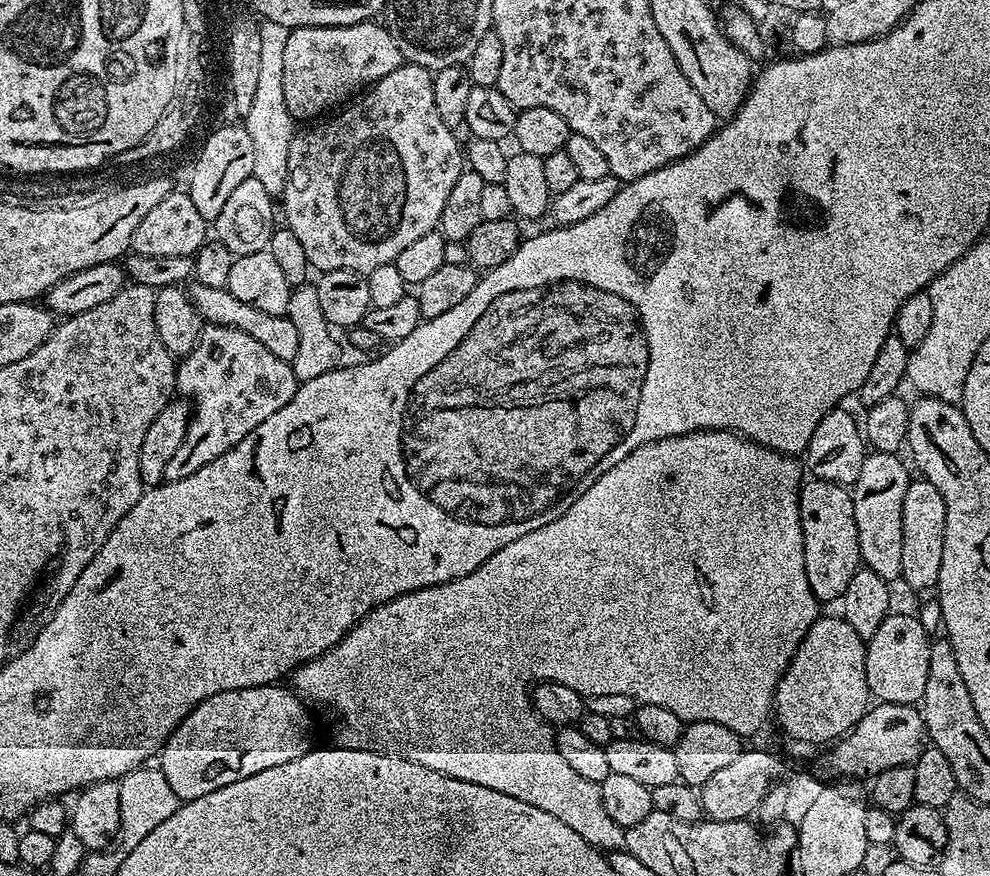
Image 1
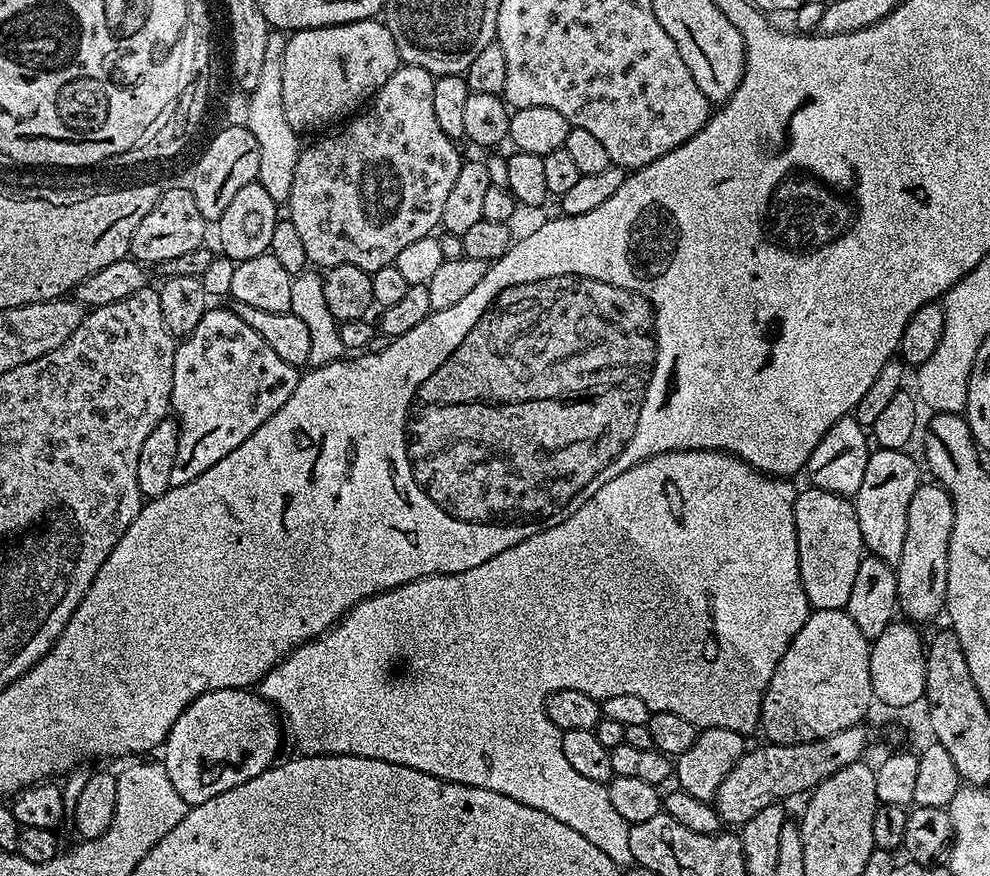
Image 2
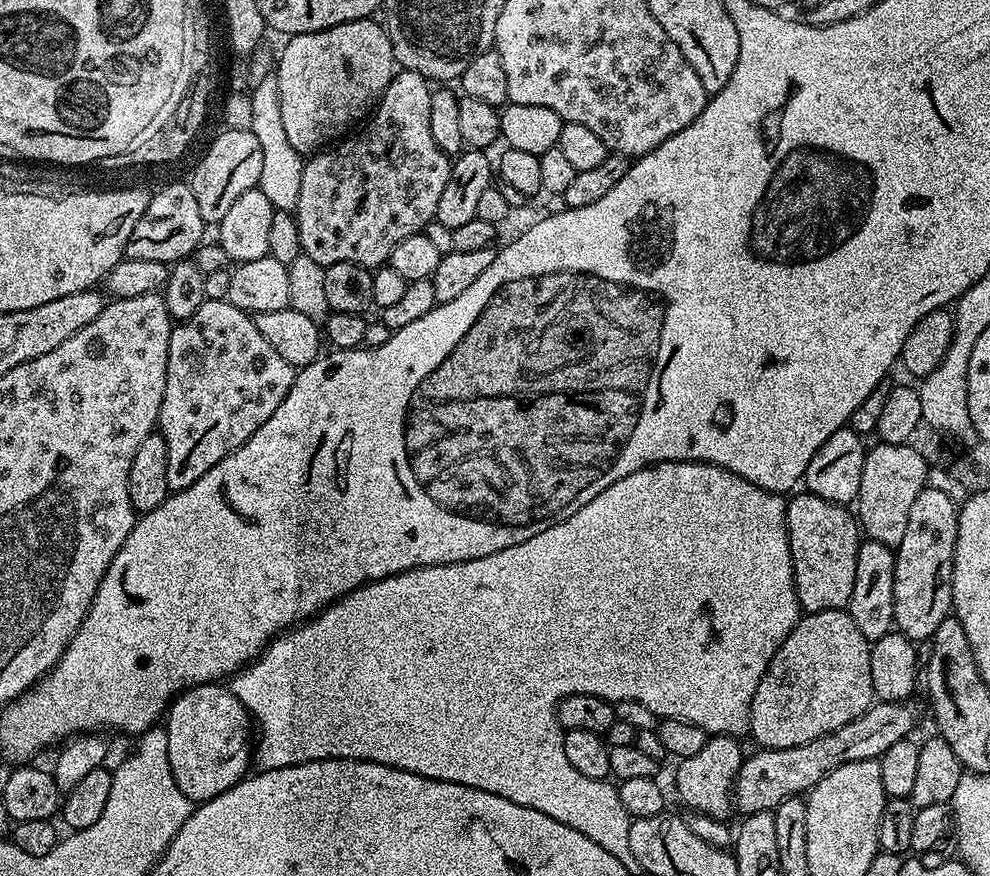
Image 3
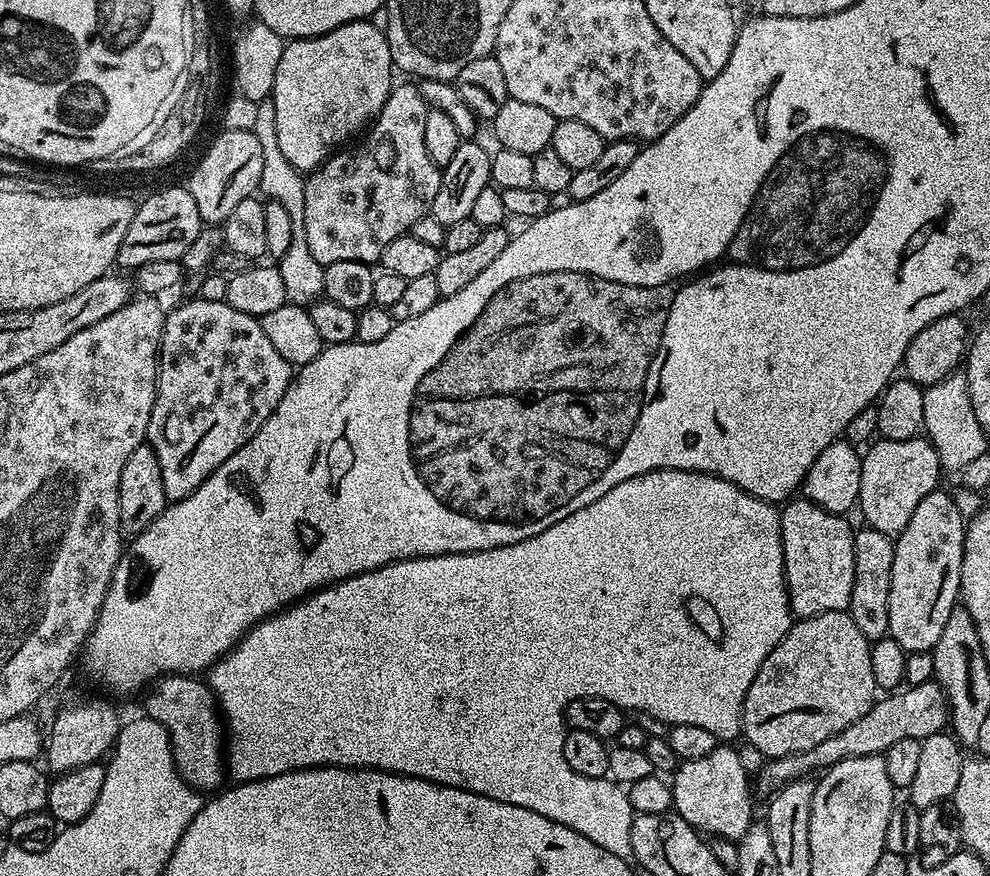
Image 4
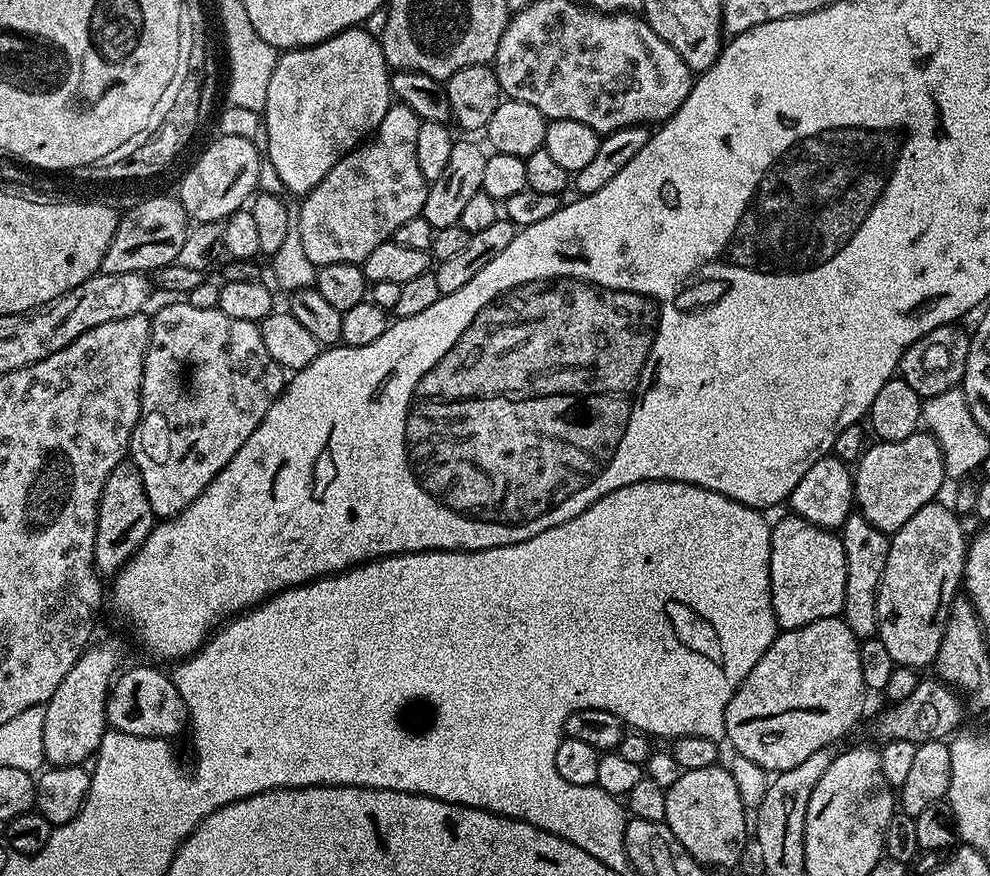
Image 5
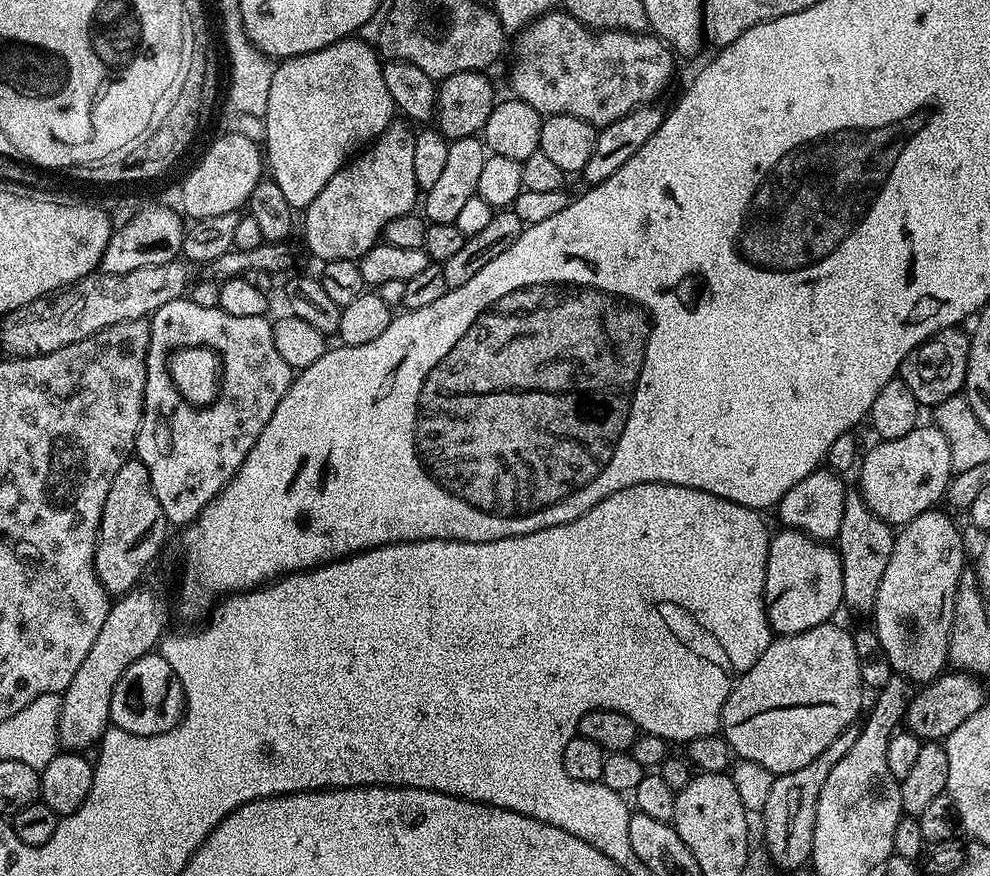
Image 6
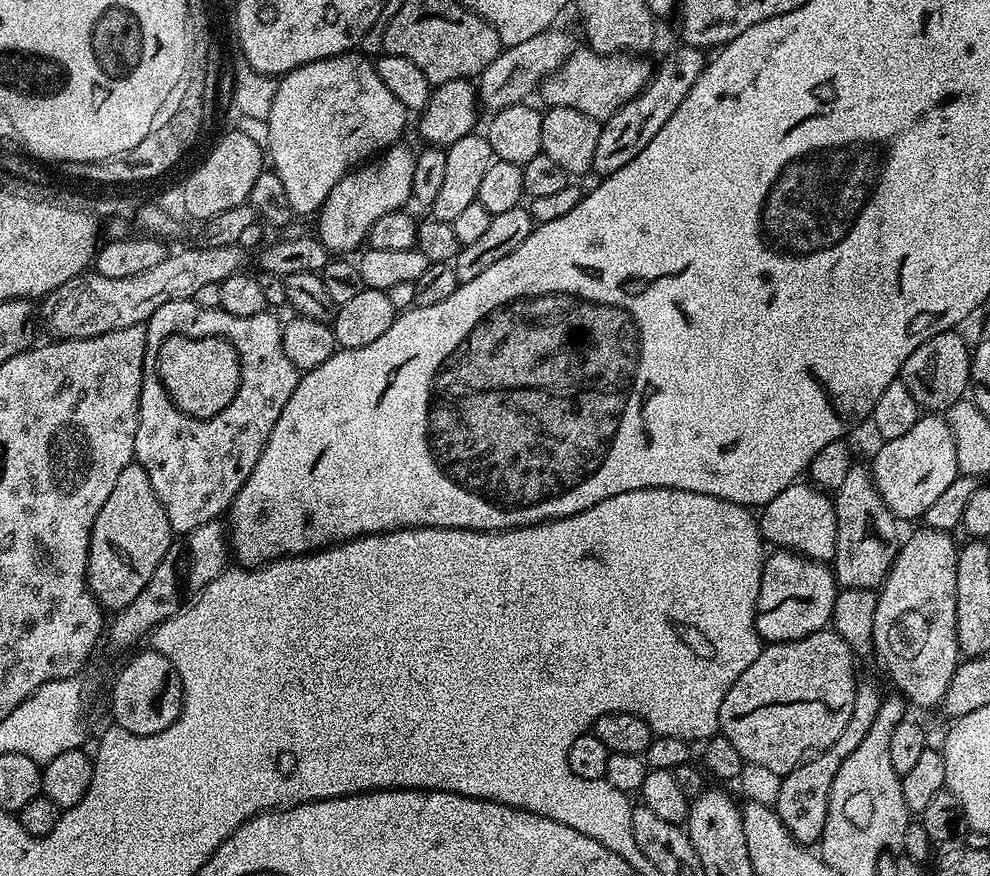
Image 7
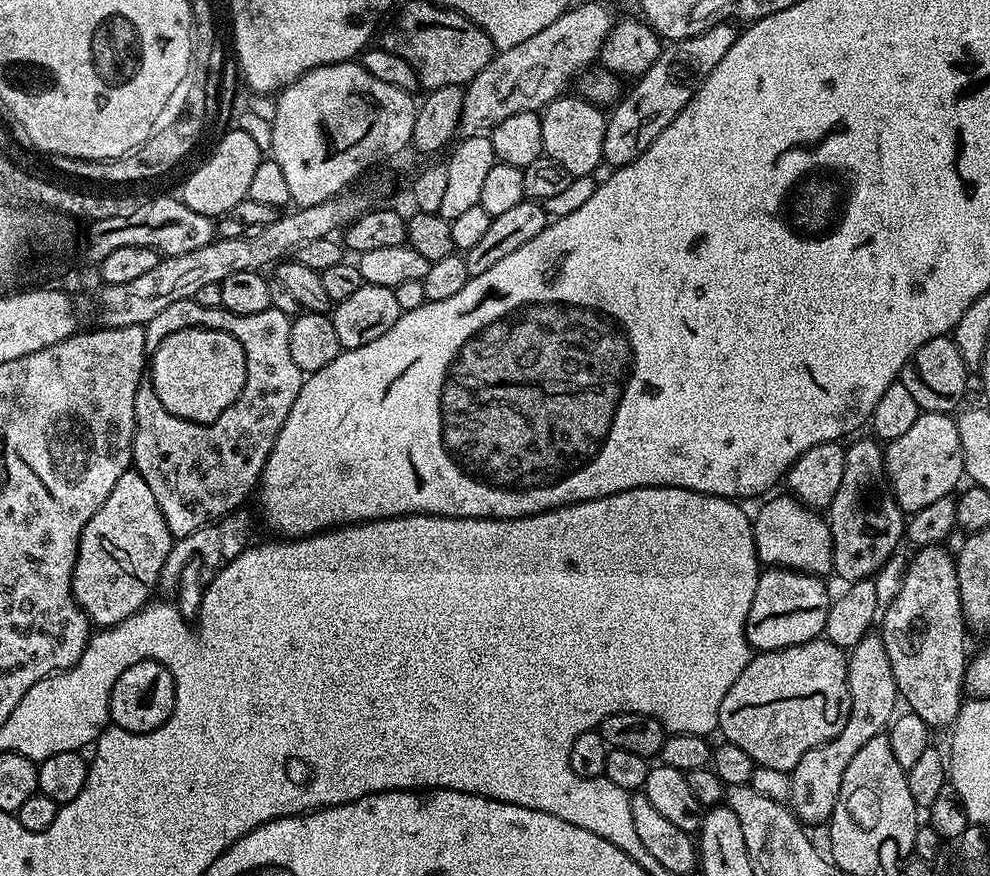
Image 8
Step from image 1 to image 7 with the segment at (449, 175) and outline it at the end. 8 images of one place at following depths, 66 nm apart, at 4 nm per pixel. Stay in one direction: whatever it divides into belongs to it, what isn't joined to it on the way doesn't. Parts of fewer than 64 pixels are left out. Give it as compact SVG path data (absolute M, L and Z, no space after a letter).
M397 142L385 148L371 162L353 168L341 178L338 186L334 186L334 190L330 190L330 194L326 194L324 204L315 217L314 232L329 254L355 253L367 241L370 226L374 226L378 218L401 211L407 205L404 203L412 200L416 158L413 149L403 148L402 145Z

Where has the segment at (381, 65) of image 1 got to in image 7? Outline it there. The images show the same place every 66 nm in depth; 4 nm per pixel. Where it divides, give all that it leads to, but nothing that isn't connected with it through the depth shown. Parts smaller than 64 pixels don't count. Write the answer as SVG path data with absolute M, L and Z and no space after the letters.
M356 50L343 52L340 56L298 66L293 72L279 77L276 85L273 106L267 120L269 144L266 152L270 157L271 167L282 180L286 197L297 217L311 217L319 213L326 194L330 194L330 190L338 186L341 178L353 168L397 143L408 124L408 109L386 88L386 83L382 82L376 73L375 63L358 53Z

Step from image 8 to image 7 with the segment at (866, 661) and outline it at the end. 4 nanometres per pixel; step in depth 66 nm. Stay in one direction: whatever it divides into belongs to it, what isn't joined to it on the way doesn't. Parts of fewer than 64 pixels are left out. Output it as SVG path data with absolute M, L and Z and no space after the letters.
M861 679L856 686L854 710L850 710L850 722L846 722L846 730L838 734L838 738L829 748L821 748L781 779L774 809L797 843L812 846L819 841L826 826L826 810L830 786L834 786L834 774L838 774L838 766L842 766L842 762L846 762L846 758L850 758L850 754L858 750L858 742L862 742L866 734L870 734L870 726L874 726L874 718L878 718L881 699L882 691L880 692L879 686Z

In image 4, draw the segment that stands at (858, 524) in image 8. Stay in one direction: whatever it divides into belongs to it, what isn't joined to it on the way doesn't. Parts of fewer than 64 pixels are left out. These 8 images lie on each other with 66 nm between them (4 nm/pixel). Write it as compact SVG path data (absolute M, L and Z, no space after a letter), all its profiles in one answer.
M867 526L855 529L854 538L854 590L847 611L852 613L858 630L869 642L877 642L888 636L890 622L890 570L894 570L893 537Z

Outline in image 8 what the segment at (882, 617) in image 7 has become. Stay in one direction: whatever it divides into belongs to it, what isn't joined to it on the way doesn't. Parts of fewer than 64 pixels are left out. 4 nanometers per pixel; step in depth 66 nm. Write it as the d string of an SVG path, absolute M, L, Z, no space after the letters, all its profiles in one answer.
M932 544L929 548L919 549L916 557L908 564L904 572L904 581L896 592L896 597L883 609L884 621L878 624L878 634L886 646L886 658L890 658L890 670L894 674L896 691L899 699L906 703L907 711L918 714L922 722L928 724L929 729L947 729L956 721L962 703L964 692L964 670L966 655L964 656L964 632L966 625L962 614L962 602L958 590L958 574L956 561L951 551L939 544Z

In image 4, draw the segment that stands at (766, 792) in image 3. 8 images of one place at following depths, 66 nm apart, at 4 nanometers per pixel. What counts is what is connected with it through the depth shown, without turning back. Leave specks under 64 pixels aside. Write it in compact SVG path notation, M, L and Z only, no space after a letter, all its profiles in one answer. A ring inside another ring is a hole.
M935 679L927 680L924 684L914 684L903 690L893 691L883 698L877 699L858 722L846 726L838 734L826 738L818 746L814 746L805 752L795 752L793 756L778 756L769 759L765 763L758 779L764 784L769 784L772 790L780 788L783 784L789 784L792 780L803 780L811 777L811 772L819 773L827 770L833 764L842 762L846 758L855 756L879 756L883 754L894 742L902 742L902 738L914 738L922 741L930 734L938 734L949 727L948 699L944 691L936 683ZM902 691L905 692L902 692ZM885 698L885 700L884 700ZM820 768L820 769L819 769Z

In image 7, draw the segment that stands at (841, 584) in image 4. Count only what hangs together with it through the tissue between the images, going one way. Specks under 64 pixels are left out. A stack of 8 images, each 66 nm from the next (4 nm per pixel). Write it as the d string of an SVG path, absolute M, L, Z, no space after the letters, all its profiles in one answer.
M776 550L764 557L756 603L756 633L761 641L781 644L806 638L829 627L838 593L835 575L827 563L809 560L799 552Z

